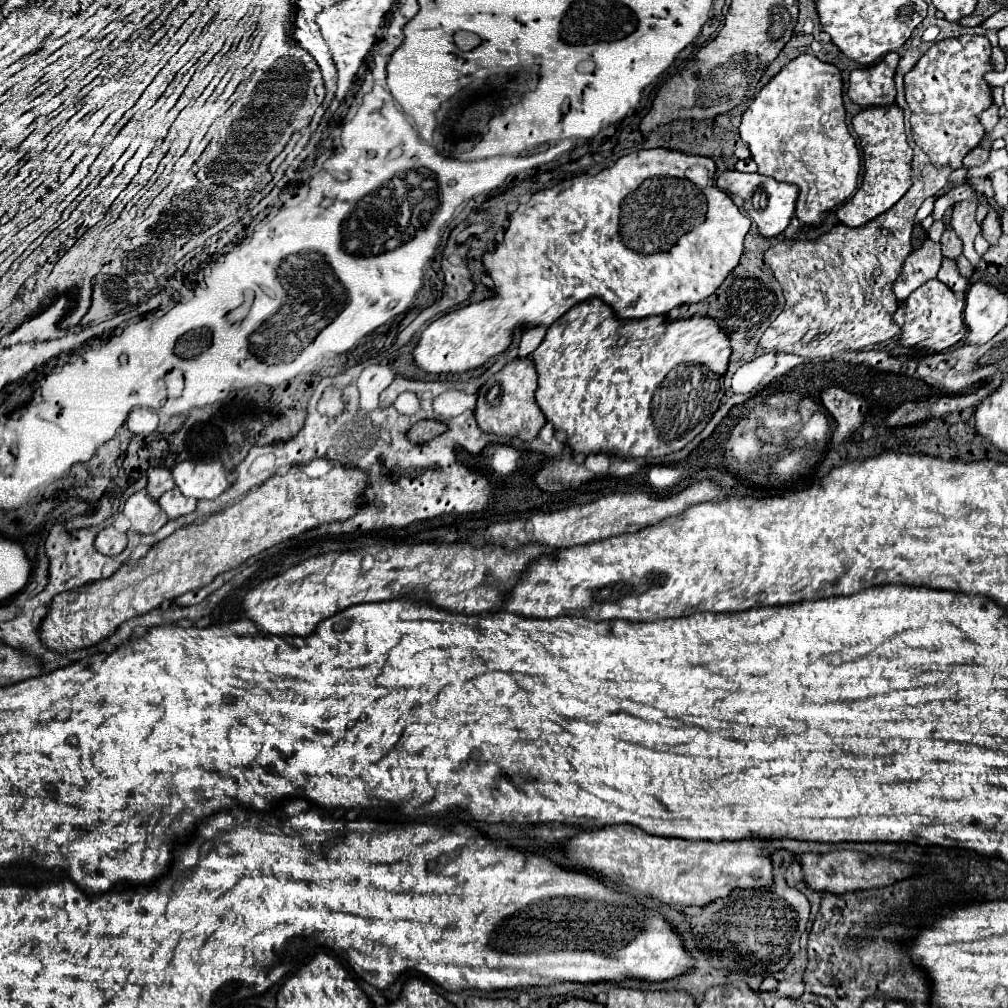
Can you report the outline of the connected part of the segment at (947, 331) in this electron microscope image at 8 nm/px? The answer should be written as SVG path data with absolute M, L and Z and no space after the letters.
M938 279L926 281L922 287L918 287L896 311L894 321L902 329L900 345L902 347L918 347L926 349L930 353L946 351L954 347L958 341L966 335L966 323L964 323L964 301L958 299L950 287L940 283Z

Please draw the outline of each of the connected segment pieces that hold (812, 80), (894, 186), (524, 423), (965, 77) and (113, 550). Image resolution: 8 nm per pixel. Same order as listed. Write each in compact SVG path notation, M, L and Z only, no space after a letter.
M800 55L782 67L782 71L760 89L760 93L742 115L740 137L748 143L752 159L758 163L758 173L774 177L776 181L792 183L800 189L796 201L796 217L806 225L820 225L828 211L832 211L836 205L842 205L856 191L860 151L854 137L848 133L844 119L846 115L842 103L840 71L830 63L816 59L814 55Z
M898 105L888 107L868 107L862 109L854 119L852 127L860 137L860 147L864 155L864 179L854 197L838 209L838 219L848 227L860 227L880 213L888 211L900 201L900 197L912 185L912 149L904 133L904 113Z
M530 357L514 359L508 365L504 365L478 389L476 421L480 429L494 435L510 435L520 437L524 441L532 441L546 423L544 413L536 405L534 391L536 391L536 369Z
M960 35L934 43L920 61L904 75L906 101L910 105L910 125L916 145L936 167L962 167L962 159L984 137L978 117L992 105L992 91L984 81L990 65L990 41L984 35Z
M112 525L102 529L98 535L96 535L96 551L102 553L102 555L108 555L108 557L114 557L114 555L120 555L126 547L126 533L120 533L116 531Z

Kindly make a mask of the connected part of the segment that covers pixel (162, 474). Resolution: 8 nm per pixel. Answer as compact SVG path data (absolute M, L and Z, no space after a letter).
M150 467L148 469L148 493L158 499L162 493L174 489L174 479L172 479L172 473L170 469L164 469L164 467Z

